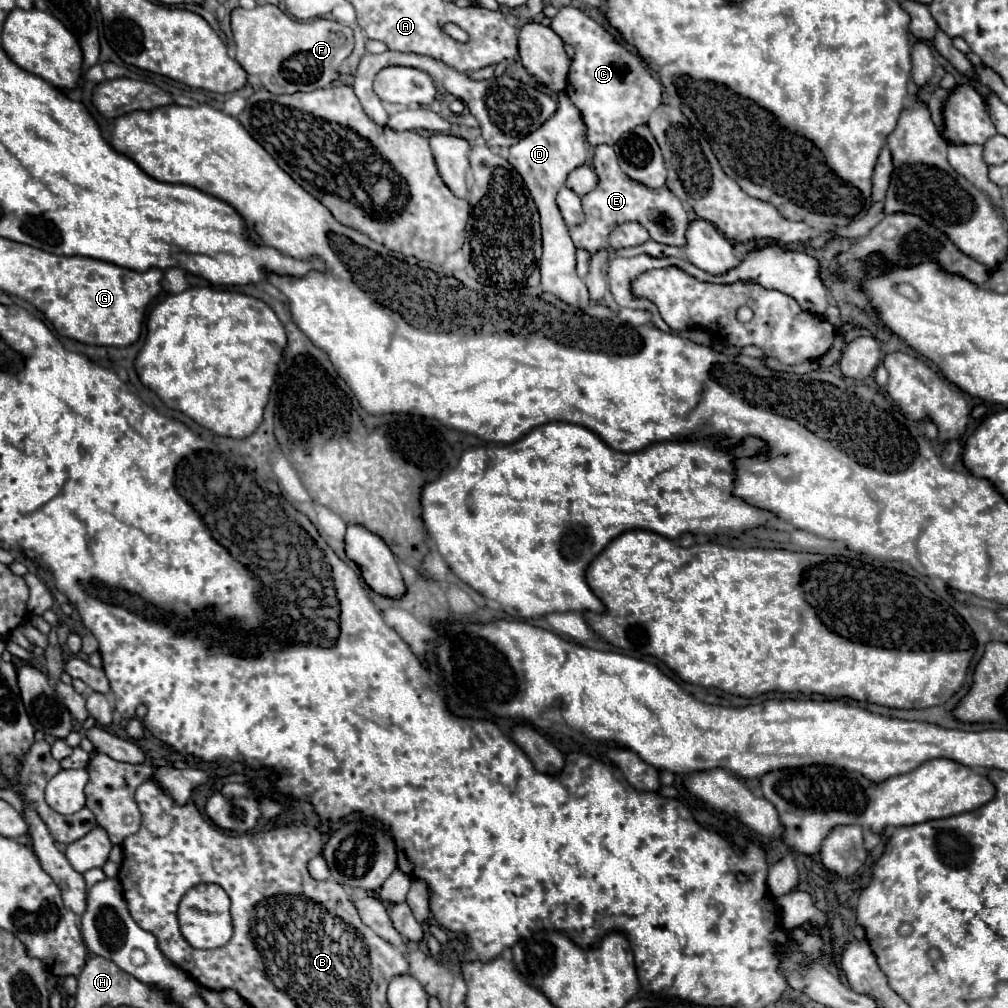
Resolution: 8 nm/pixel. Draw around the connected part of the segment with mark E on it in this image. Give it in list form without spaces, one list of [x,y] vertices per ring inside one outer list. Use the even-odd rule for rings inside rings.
[[[608,144],[596,146],[596,150],[594,150],[594,170],[598,174],[598,186],[582,198],[586,220],[584,220],[584,224],[570,228],[570,236],[572,236],[572,240],[578,248],[588,250],[590,254],[594,254],[600,248],[608,248],[608,244],[606,244],[608,232],[616,224],[622,224],[622,222],[628,222],[628,220],[640,222],[650,232],[650,238],[656,240],[656,242],[672,244],[672,246],[684,246],[686,244],[684,232],[686,232],[686,226],[690,222],[688,212],[682,206],[682,202],[666,186],[652,190],[652,188],[628,178],[620,170],[616,154],[614,154],[612,146],[608,146]]]

